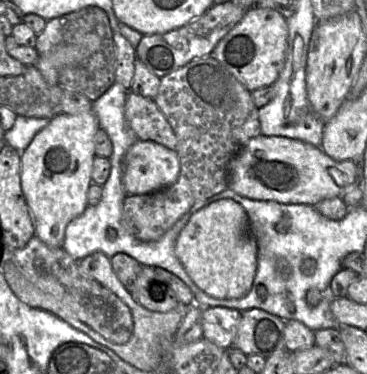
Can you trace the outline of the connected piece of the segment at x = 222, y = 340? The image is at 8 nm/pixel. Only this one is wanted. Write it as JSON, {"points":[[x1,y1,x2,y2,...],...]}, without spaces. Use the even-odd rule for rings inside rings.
{"points":[[204,307,202,311,203,338,215,345,229,349,232,346,241,311,227,307]]}

